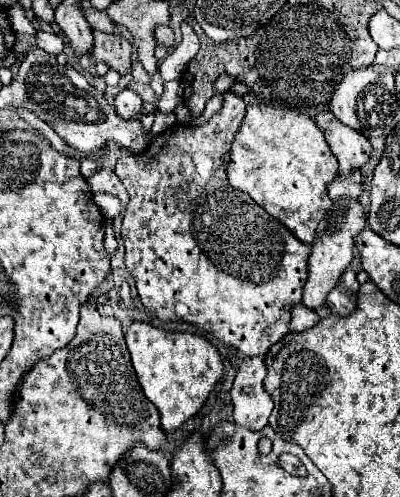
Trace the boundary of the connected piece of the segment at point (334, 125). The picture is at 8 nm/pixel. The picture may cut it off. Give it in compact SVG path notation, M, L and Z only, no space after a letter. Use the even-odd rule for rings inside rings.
M321 114L315 116L315 124L323 130L327 144L339 162L339 174L347 176L353 168L359 168L369 160L371 144L363 134L343 126L337 118L321 118Z

